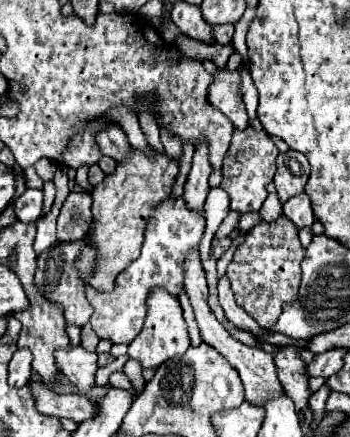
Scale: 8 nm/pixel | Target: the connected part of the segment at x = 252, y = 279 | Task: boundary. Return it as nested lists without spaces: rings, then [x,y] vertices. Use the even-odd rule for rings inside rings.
[[[283,215],[271,223],[263,221],[253,227],[245,241],[235,249],[233,261],[227,265],[227,279],[235,293],[235,301],[245,309],[263,329],[277,323],[283,305],[295,303],[301,283],[301,261],[305,247],[297,237],[297,227]]]

